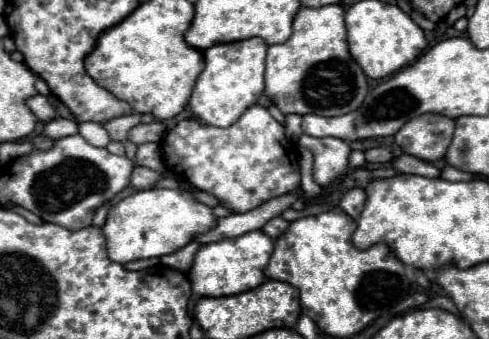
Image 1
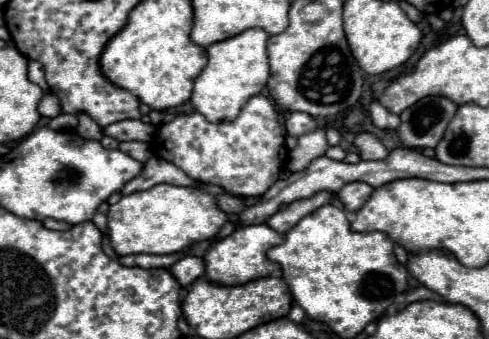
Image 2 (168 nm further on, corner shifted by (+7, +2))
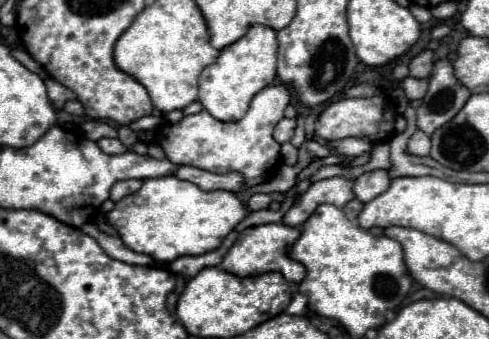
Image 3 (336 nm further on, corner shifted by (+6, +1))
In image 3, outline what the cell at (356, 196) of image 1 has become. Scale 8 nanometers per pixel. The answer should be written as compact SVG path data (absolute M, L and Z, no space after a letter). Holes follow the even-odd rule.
M377 169L377 171L369 171L369 173L363 173L361 177L357 177L353 191L359 201L369 203L377 195L385 193L389 189L389 183L391 183L389 173L385 169Z

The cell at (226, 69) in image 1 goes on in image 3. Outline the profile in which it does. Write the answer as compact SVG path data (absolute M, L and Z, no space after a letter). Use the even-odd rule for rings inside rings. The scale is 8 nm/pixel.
M253 25L239 41L225 47L217 63L203 69L199 77L199 101L219 121L239 121L251 99L275 81L277 33L267 25Z

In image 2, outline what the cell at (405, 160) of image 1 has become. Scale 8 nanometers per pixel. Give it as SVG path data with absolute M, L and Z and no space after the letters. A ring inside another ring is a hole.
M358 134L354 144L358 146L358 152L360 152L360 158L362 160L384 160L390 152L382 146L382 142L374 136L374 134Z

